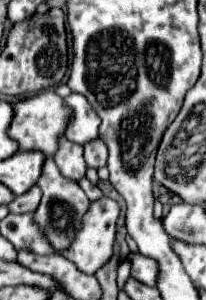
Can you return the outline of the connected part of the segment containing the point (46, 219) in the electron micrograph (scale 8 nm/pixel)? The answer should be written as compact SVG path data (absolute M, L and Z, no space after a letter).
M48 156L44 160L44 170L40 174L38 186L42 188L42 202L40 202L40 206L38 206L36 214L34 214L36 222L40 222L40 226L44 228L46 238L50 240L50 244L56 250L62 250L74 240L76 232L80 230L82 216L86 214L86 210L90 206L90 200L86 198L86 194L82 192L78 182L70 182L70 178L64 178L60 174L60 170L56 170L56 162L54 162L52 156Z

